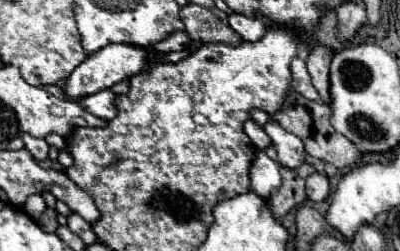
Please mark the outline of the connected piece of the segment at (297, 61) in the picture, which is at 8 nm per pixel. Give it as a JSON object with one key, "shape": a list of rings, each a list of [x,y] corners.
{"shape":[[[293,58],[291,62],[291,74],[293,74],[293,80],[291,80],[291,88],[301,94],[303,98],[307,100],[313,100],[313,102],[321,102],[321,96],[317,94],[317,90],[313,88],[311,80],[309,80],[309,72],[305,68],[305,62],[301,58]]]}

